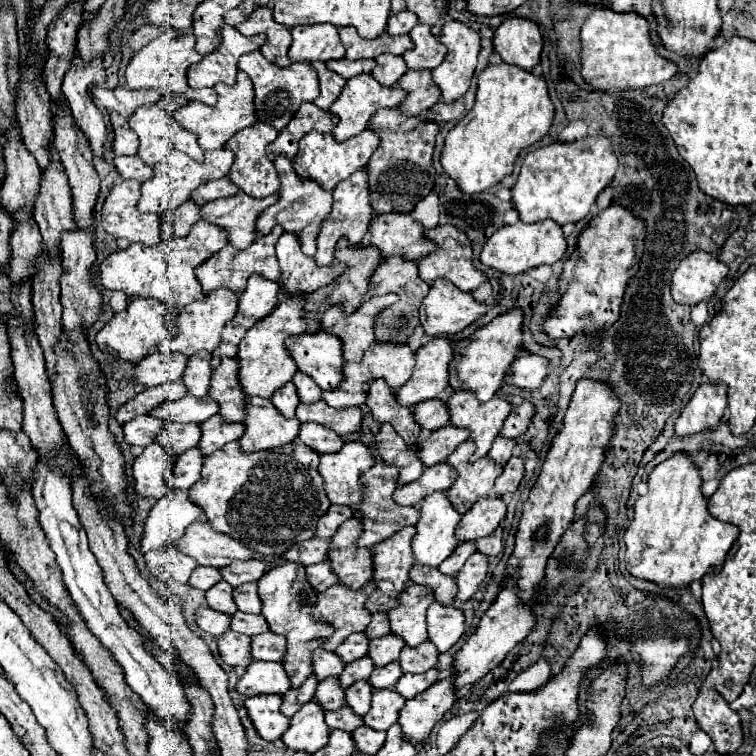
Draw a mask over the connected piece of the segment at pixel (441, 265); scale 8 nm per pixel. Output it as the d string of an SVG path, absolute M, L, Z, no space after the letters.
M443 224L431 230L425 230L425 236L429 240L437 242L437 250L427 254L425 258L421 258L417 262L419 266L419 276L431 284L437 278L447 278L449 282L453 282L457 288L461 288L463 292L473 292L477 286L481 286L483 282L487 282L487 274L481 272L479 268L475 268L473 264L473 250L471 250L471 240L465 236L465 232L461 232L459 228L453 228L451 224Z

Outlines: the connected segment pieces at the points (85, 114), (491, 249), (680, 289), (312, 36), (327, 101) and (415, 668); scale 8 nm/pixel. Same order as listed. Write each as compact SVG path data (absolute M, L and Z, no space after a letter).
M75 56L71 70L65 74L63 80L63 94L71 108L73 118L85 138L89 140L89 148L95 158L103 160L103 146L107 142L107 126L103 120L101 110L91 102L89 88L91 84L105 82L105 68L101 60L93 60L85 64L79 56Z
M541 220L537 224L525 224L517 222L511 226L499 228L483 246L481 250L481 262L485 266L491 266L505 274L521 274L529 268L543 266L543 264L555 264L563 258L567 250L567 238L563 234L563 226L555 220Z
M693 252L681 260L673 272L671 294L679 304L695 306L709 300L721 280L727 276L727 266L707 252Z
M333 24L293 26L291 34L293 34L293 44L289 48L291 62L303 62L303 60L327 62L345 56L345 48Z
M317 62L317 74L319 74L319 82L321 82L321 94L315 98L315 104L323 110L329 110L329 106L337 100L337 96L341 94L343 86L345 86L345 78L337 76L337 72L331 72L325 64Z
M423 642L419 644L417 648L403 648L401 650L401 668L403 672L413 672L413 674L421 674L421 672L427 672L429 668L433 668L437 664L437 658L439 658L439 652L437 648L433 648L433 644Z

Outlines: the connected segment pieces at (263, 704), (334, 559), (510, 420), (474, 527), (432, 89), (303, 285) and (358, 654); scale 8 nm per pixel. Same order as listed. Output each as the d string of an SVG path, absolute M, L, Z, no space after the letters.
M249 696L245 708L265 740L277 740L289 728L289 718L281 712L281 696Z
M353 516L333 536L329 550L329 560L333 572L339 576L341 584L347 584L353 590L363 588L373 580L373 560L369 548L357 548L361 536L361 518Z
M523 400L519 406L515 406L511 410L511 414L507 416L503 428L501 428L501 436L507 438L517 438L519 434L527 432L531 420L535 416L535 404L531 404L529 400Z
M499 496L477 500L477 504L473 504L473 508L467 514L463 514L457 526L455 534L459 542L489 536L499 526L499 522L505 518L505 510L507 510L507 504Z
M407 70L401 76L399 86L409 92L405 102L401 104L401 110L409 116L425 114L435 102L441 100L441 92L437 92L437 84L433 84L431 70L429 72L425 72L425 70Z
M285 232L277 242L277 260L281 266L281 282L285 290L295 294L309 294L321 286L327 286L341 270L347 266L343 262L333 262L329 266L317 266L311 256L301 252L301 240L293 236L293 232Z
M357 632L357 634L351 634L341 646L337 646L337 654L341 656L341 658L345 658L345 662L349 664L349 662L355 662L355 660L359 660L359 658L363 658L365 656L365 652L369 652L369 638L367 638L367 634L365 632Z

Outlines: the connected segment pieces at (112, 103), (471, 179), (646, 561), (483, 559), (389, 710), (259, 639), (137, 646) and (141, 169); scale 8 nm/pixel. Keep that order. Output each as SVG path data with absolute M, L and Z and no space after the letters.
M93 86L91 88L91 96L99 100L101 106L105 106L107 110L115 110L121 116L129 118L139 106L145 104L153 104L161 98L161 94L157 90L129 90L129 88L103 88L103 86Z
M489 64L479 74L477 102L447 134L441 152L443 170L465 194L483 192L513 172L513 162L523 148L539 142L551 128L555 106L543 76L535 76L513 64Z
M677 452L671 458L663 460L651 470L647 484L649 484L649 492L637 500L635 518L623 536L627 544L627 552L625 552L627 570L633 576L639 576L663 586L687 586L693 580L703 578L711 566L721 568L731 544L739 536L739 528L735 524L729 524L711 516L707 508L707 498L701 490L703 486L701 472L697 464L693 462L693 456L685 452Z
M475 552L473 556L469 556L465 566L457 574L457 584L459 584L457 600L467 602L475 596L475 592L479 590L481 582L487 576L487 566L489 566L489 558L485 554Z
M393 688L373 692L371 710L363 716L365 726L369 726L373 730L389 730L389 726L397 720L397 712L403 706L405 706L405 698L397 696L397 692Z
M265 632L265 634L253 636L251 654L255 660L279 662L285 656L285 636L277 636L275 632Z
M45 460L37 462L35 470L35 482L33 482L33 498L39 508L39 520L41 528L49 540L51 550L55 552L57 566L63 574L63 584L69 590L69 596L73 604L77 604L77 610L81 612L83 620L87 622L87 628L113 652L113 658L125 668L125 680L141 696L145 706L163 722L185 734L187 716L191 712L191 704L185 696L185 688L181 680L175 674L169 674L149 652L145 652L141 636L137 630L129 628L127 622L121 618L117 610L117 602L113 600L109 588L103 582L101 566L97 564L97 558L93 552L89 552L87 534L79 522L79 516L71 504L71 484L69 478L65 478L57 468L51 468Z
M117 156L115 166L123 180L137 178L137 180L145 182L145 180L149 180L149 176L153 176L153 166L147 166L145 162L141 162L139 156Z

